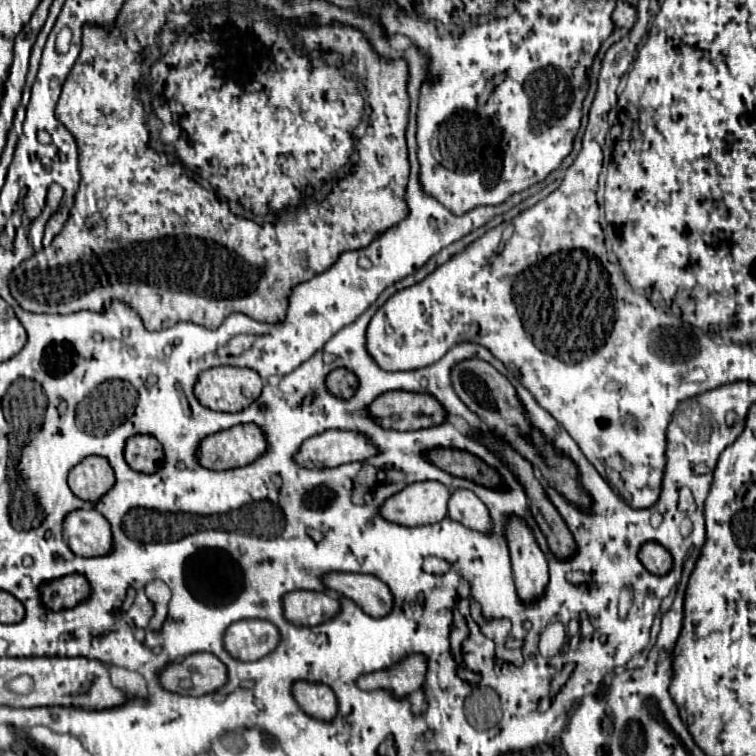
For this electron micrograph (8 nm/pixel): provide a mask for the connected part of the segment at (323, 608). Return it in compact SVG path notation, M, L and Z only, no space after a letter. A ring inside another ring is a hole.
M291 591L283 597L283 615L293 625L319 625L339 611L339 601L325 591Z

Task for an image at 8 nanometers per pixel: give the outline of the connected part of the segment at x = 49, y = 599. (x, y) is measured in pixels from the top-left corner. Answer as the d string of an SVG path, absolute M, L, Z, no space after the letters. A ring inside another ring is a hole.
M79 573L47 581L39 587L41 603L51 611L75 607L77 603L81 603L83 599L89 597L89 591L91 589L89 589L85 575L79 575Z

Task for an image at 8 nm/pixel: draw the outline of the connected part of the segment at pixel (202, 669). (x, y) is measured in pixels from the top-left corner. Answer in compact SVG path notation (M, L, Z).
M193 653L181 663L165 665L157 677L165 691L199 697L217 691L227 681L227 669L211 653Z

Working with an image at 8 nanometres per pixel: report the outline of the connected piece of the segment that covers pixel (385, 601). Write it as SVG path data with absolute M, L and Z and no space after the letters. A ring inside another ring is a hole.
M331 571L331 573L325 573L321 581L325 589L353 599L371 617L383 617L393 607L393 595L389 587L373 575Z

